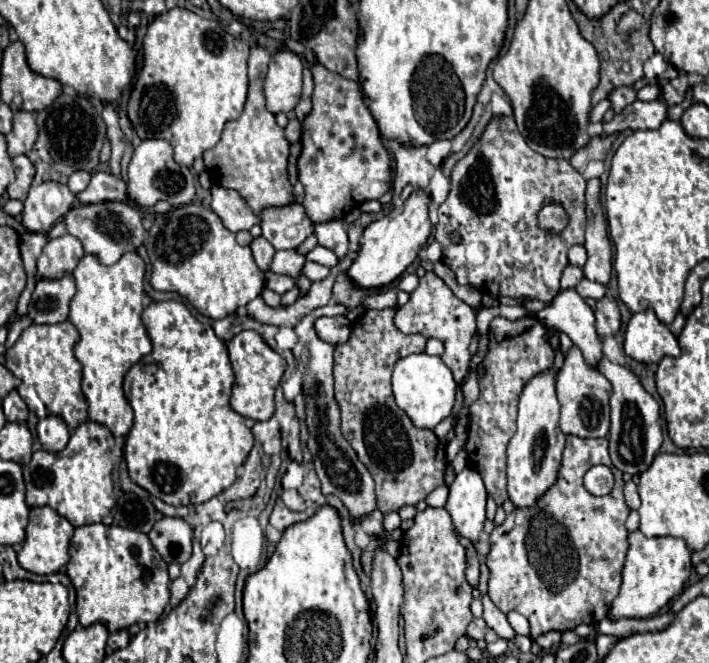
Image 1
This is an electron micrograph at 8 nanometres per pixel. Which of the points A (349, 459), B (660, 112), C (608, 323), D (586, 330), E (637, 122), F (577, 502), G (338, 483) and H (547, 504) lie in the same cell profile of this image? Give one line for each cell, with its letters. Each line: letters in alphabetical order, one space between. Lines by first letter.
A G
B E
C
D
F H

